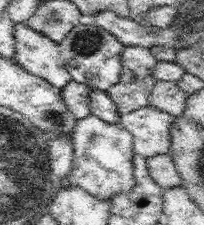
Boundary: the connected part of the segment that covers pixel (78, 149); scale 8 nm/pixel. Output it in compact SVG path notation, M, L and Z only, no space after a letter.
M89 113L86 117L73 121L69 136L73 145L73 156L68 177L72 182L100 197L111 197L118 190L132 187L132 136L120 121L104 121L96 114Z

